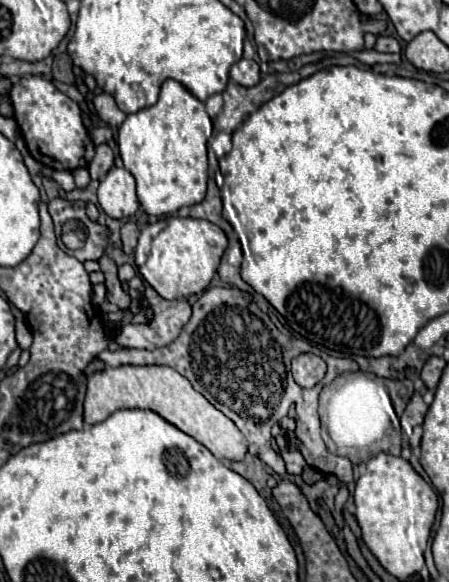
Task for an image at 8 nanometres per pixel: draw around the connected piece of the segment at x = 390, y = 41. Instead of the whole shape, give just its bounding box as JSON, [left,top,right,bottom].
[375,36,401,52]

